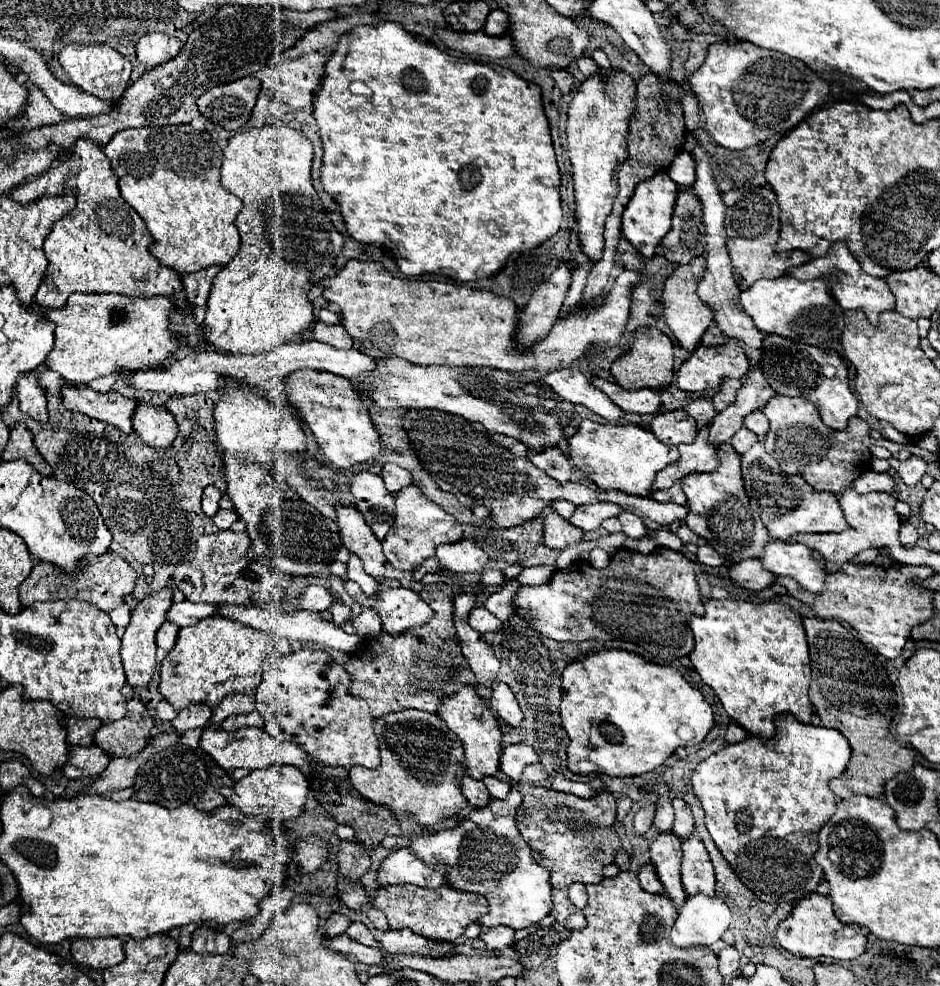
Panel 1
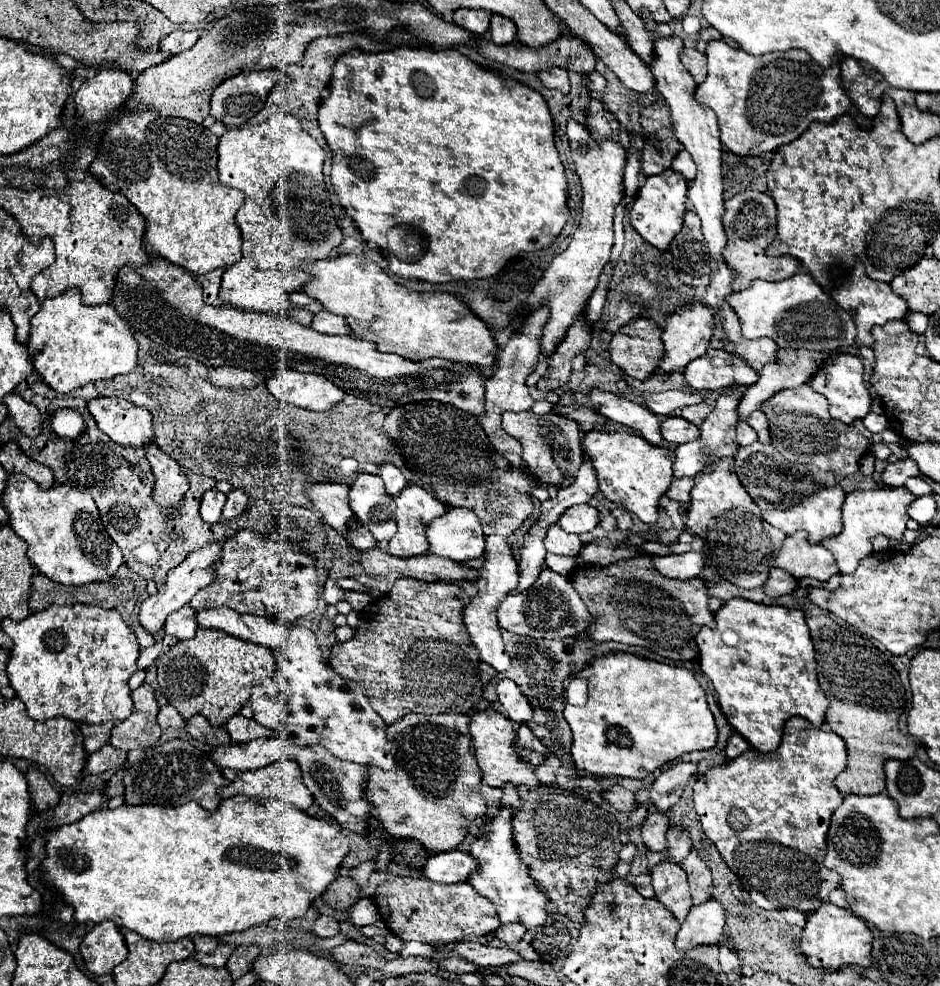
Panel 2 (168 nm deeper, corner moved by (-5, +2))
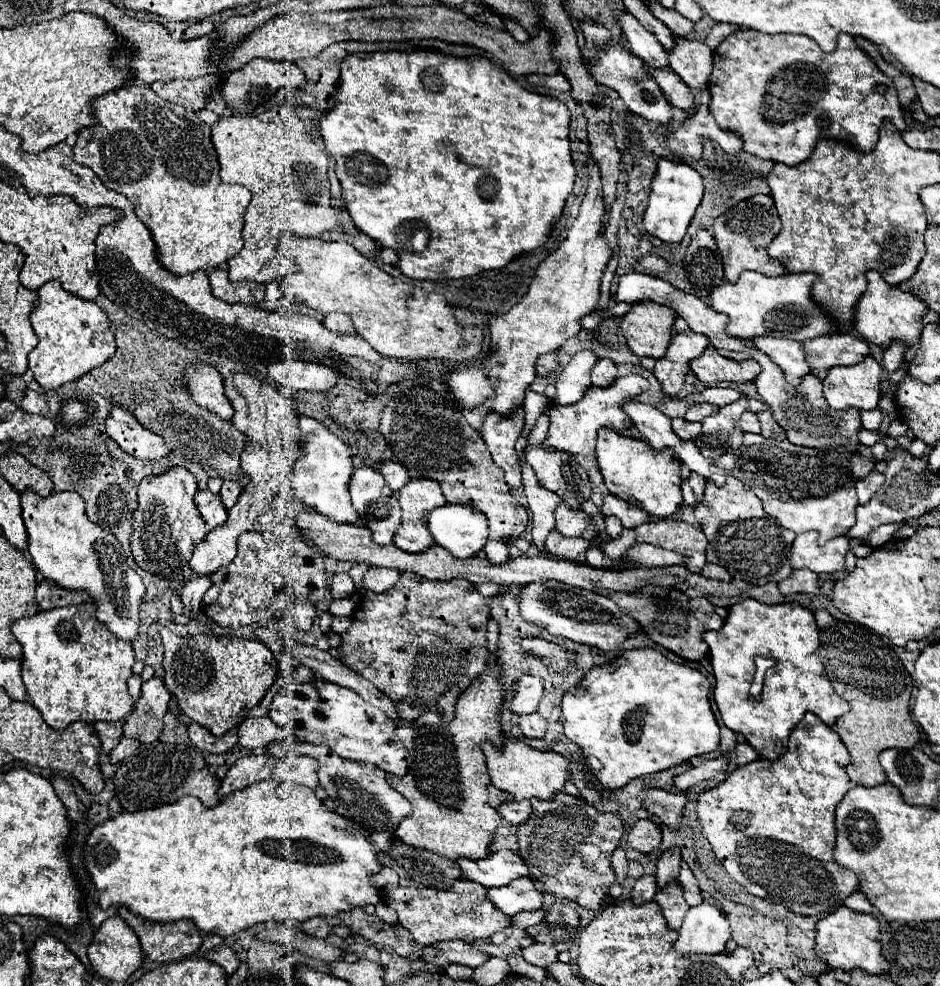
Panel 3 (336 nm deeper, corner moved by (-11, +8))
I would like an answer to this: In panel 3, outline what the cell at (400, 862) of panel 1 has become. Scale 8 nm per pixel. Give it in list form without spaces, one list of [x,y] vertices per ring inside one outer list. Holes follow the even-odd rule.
[[[512,850],[494,852],[484,860],[468,860],[468,858],[464,860],[464,858],[460,858],[456,862],[458,862],[462,874],[468,880],[478,882],[478,884],[482,884],[486,888],[506,886],[512,880],[524,878],[524,876],[532,878],[528,866],[524,864],[524,860]]]

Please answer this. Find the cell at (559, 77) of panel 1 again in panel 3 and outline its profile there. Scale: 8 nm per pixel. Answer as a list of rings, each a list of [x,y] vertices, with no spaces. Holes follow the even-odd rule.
[[[530,74],[526,76],[528,82],[536,84],[536,86],[546,86],[546,88],[554,88],[554,90],[562,90],[562,92],[570,92],[570,84],[566,80],[564,74],[554,74],[554,76],[540,76],[540,74]]]

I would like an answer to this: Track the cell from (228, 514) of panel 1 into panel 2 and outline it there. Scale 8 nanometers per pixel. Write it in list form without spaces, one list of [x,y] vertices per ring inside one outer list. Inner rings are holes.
[[[232,490],[232,492],[228,494],[228,502],[226,502],[226,506],[224,506],[222,518],[224,518],[224,520],[232,520],[232,518],[244,514],[246,502],[248,502],[248,496],[246,496],[242,490]]]

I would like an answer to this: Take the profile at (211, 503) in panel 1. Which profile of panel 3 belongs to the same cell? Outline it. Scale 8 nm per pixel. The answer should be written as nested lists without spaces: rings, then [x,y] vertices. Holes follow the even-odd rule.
[[[200,490],[194,496],[194,502],[196,502],[196,508],[198,508],[202,520],[206,522],[206,526],[218,528],[218,526],[222,526],[226,522],[226,510],[220,504],[218,494],[212,494],[210,490]]]

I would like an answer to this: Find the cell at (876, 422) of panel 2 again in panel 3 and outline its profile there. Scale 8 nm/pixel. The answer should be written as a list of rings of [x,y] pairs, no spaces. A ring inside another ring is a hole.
[[[878,408],[874,410],[860,410],[860,418],[862,418],[862,426],[866,430],[878,430],[880,428],[880,422],[882,422],[882,412]]]

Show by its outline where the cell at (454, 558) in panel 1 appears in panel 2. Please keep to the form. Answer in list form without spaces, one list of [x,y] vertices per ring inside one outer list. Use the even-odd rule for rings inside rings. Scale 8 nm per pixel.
[[[448,508],[448,512],[428,524],[430,552],[454,562],[466,562],[484,556],[486,538],[478,516],[466,508]]]

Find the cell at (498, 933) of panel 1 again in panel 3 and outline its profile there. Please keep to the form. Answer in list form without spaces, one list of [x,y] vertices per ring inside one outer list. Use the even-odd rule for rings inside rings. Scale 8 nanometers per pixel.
[[[532,910],[532,912],[520,912],[516,916],[512,916],[512,924],[518,928],[528,928],[528,926],[536,926],[544,920],[544,910]]]

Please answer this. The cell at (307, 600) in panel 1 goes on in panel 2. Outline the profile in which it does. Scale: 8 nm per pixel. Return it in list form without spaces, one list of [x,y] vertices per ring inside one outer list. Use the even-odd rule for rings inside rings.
[[[328,578],[326,584],[324,584],[324,594],[322,596],[324,596],[326,604],[336,604],[336,602],[340,602],[344,598],[344,590],[336,584],[336,580]]]

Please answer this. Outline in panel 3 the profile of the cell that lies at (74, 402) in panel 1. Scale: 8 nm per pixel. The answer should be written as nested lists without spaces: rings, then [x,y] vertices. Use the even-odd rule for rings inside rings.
[[[122,406],[112,408],[106,430],[126,454],[138,460],[160,460],[170,454],[166,442],[158,434],[142,428],[134,414]]]

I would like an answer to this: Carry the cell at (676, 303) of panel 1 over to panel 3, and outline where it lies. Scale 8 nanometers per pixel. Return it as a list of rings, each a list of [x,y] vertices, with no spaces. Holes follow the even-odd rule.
[[[692,330],[680,332],[672,338],[666,354],[660,360],[656,360],[652,368],[664,396],[674,398],[684,388],[684,380],[690,370],[690,360],[698,358],[708,344],[708,338]]]

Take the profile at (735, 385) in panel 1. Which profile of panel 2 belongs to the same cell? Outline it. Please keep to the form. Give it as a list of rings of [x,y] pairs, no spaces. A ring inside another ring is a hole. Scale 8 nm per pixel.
[[[732,388],[730,392],[724,392],[724,394],[718,396],[712,414],[708,414],[706,420],[700,426],[700,438],[694,440],[694,442],[690,442],[690,444],[680,444],[676,448],[678,456],[676,456],[676,462],[674,462],[674,478],[684,478],[684,476],[694,478],[706,466],[710,466],[710,464],[714,464],[714,462],[718,462],[722,458],[728,458],[728,456],[736,454],[738,444],[736,444],[734,428],[738,424],[736,406],[738,406],[740,398],[742,398],[742,392],[738,388]]]

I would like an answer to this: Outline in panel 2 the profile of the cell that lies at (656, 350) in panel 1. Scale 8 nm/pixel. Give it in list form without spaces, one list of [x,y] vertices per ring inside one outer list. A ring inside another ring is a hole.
[[[636,318],[636,320],[628,322],[624,328],[620,328],[614,334],[614,338],[610,342],[612,362],[618,368],[622,368],[628,376],[632,376],[636,380],[646,380],[648,376],[652,376],[658,370],[658,362],[662,362],[664,344],[662,344],[660,334],[662,334],[662,330],[658,328],[658,324],[648,318]]]

